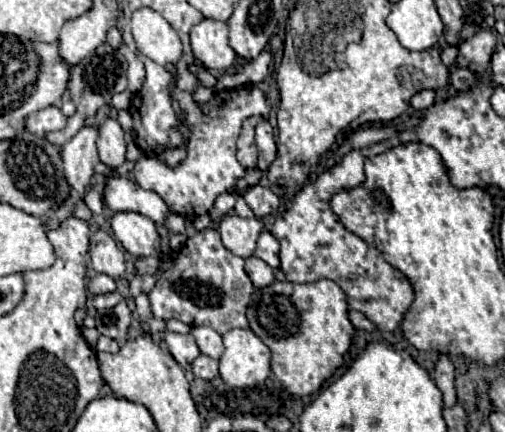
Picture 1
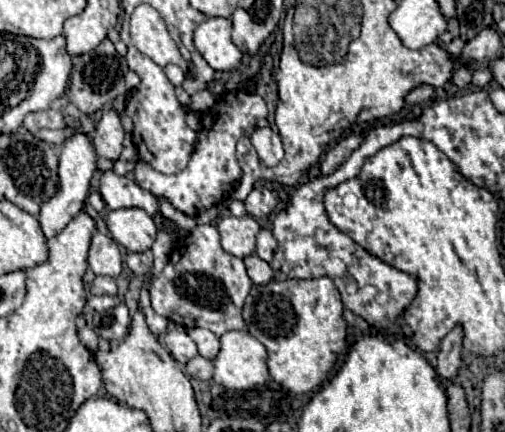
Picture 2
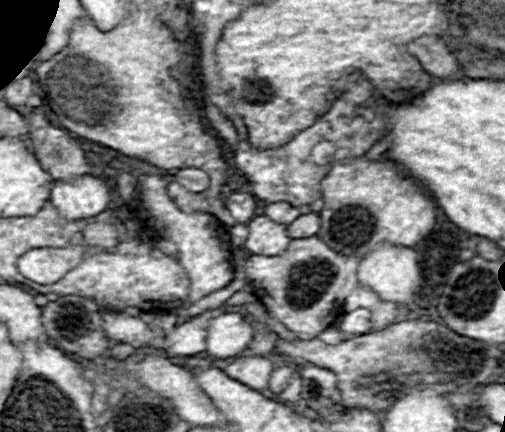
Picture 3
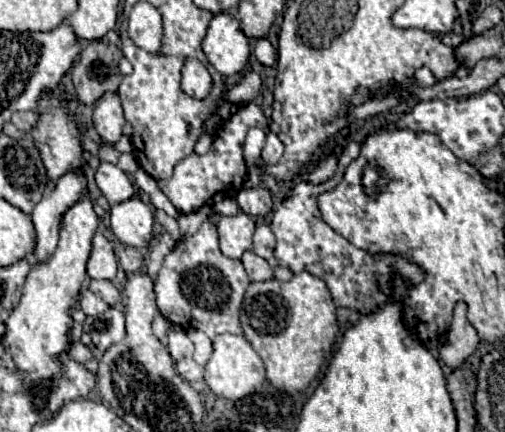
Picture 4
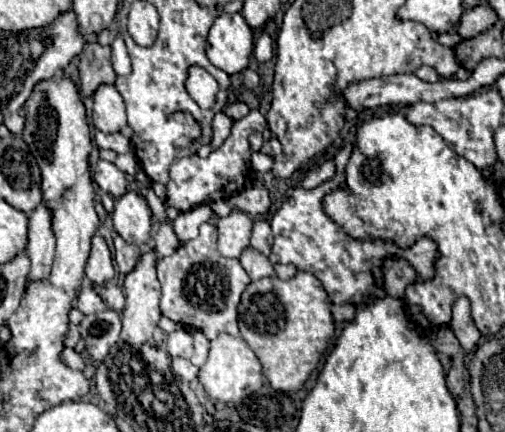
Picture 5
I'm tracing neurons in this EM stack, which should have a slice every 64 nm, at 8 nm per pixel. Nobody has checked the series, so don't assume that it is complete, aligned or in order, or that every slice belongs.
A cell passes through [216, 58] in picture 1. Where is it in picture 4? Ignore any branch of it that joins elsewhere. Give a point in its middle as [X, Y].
[226, 47]

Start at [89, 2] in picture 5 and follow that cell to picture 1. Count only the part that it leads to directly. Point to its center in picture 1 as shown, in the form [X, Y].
[79, 39]

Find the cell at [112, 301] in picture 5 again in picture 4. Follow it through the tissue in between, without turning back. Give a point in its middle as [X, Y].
[104, 289]

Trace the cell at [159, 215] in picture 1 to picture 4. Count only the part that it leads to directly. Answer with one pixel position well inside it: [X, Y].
[115, 184]

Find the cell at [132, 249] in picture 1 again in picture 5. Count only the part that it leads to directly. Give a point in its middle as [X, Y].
[132, 220]

